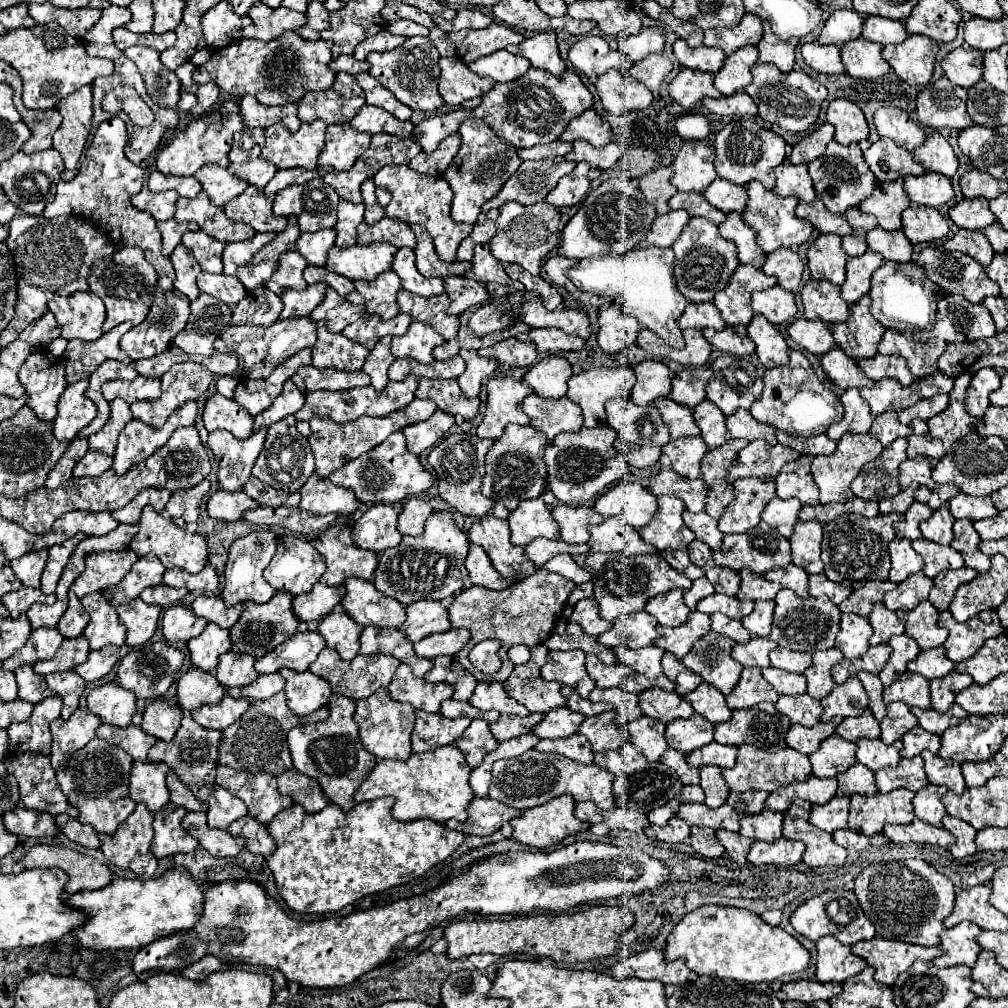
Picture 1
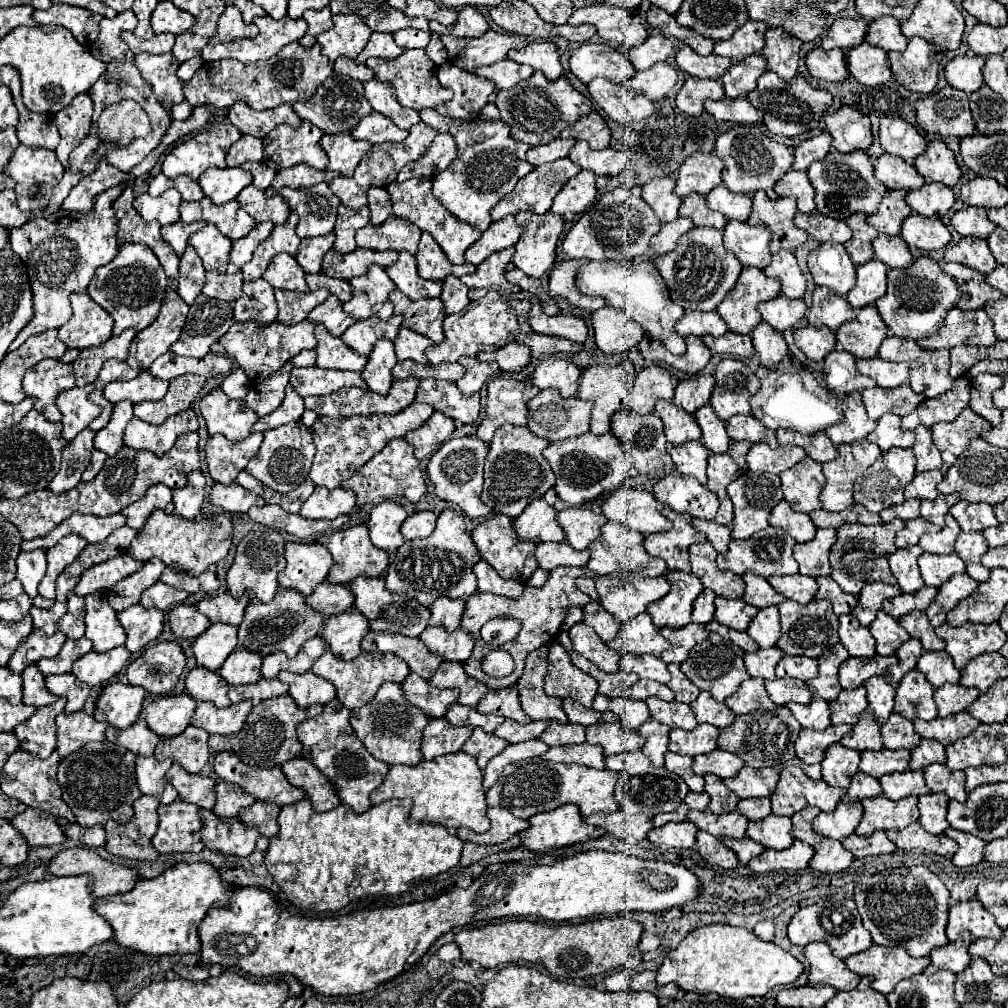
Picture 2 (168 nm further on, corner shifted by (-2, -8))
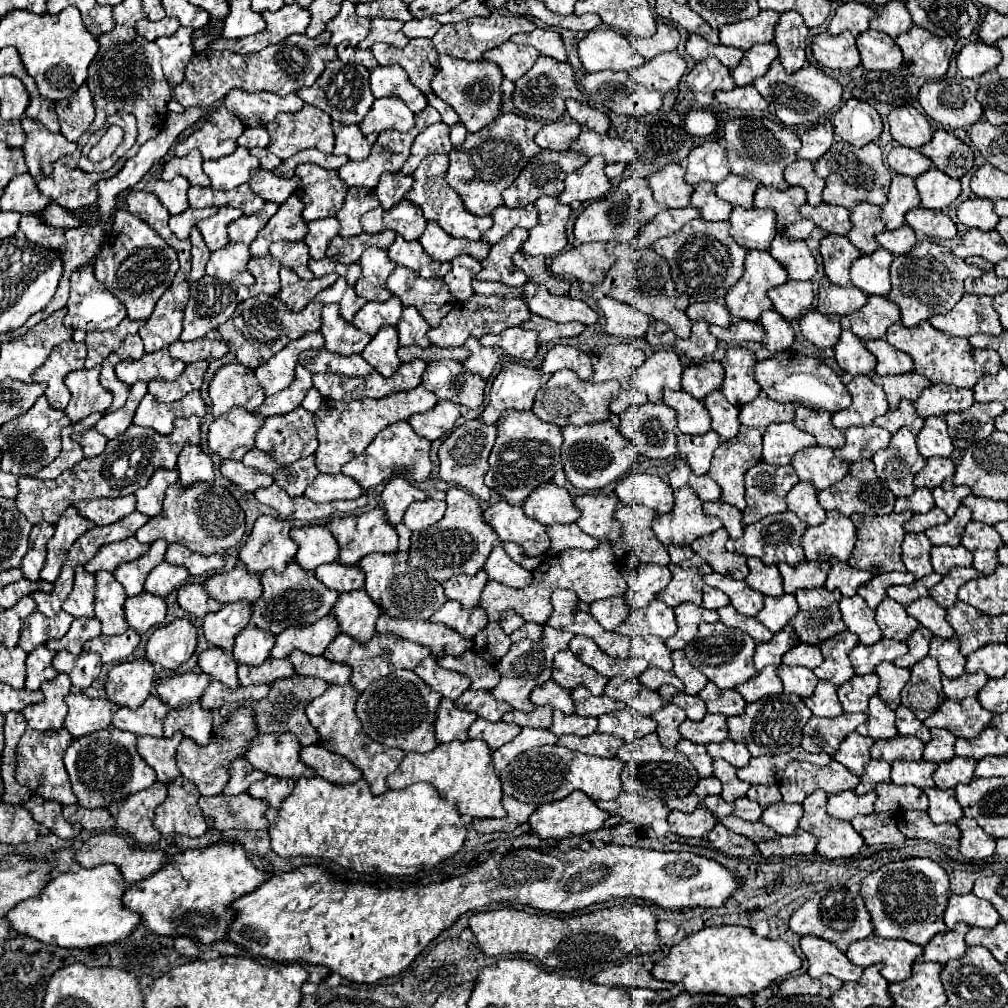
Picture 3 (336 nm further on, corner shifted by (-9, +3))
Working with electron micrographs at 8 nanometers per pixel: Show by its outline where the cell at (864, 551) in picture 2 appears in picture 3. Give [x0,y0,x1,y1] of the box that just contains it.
[848,511,912,573]

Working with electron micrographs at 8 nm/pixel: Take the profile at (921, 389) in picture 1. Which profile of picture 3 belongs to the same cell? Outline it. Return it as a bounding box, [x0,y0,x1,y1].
[872,373,930,409]

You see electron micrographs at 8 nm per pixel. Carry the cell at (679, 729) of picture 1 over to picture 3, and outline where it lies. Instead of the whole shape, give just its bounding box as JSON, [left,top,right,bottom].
[680,713,728,745]

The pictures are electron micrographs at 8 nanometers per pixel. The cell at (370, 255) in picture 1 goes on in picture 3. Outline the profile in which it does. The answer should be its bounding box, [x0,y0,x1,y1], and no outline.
[326,231,396,263]

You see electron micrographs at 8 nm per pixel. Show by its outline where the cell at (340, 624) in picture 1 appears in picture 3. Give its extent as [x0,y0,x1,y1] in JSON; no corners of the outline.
[334,589,380,643]

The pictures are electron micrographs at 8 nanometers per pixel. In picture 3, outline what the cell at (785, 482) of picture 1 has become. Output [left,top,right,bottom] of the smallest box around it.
[792,445,848,491]

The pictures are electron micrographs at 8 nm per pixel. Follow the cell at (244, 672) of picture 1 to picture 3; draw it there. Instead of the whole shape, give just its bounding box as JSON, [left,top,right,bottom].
[234,627,274,667]

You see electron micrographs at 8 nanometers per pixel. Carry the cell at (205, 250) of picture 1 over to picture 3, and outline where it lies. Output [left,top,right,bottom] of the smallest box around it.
[198,207,242,251]

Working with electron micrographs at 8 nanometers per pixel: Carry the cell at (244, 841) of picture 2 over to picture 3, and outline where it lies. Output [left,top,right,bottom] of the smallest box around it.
[200,795,268,831]

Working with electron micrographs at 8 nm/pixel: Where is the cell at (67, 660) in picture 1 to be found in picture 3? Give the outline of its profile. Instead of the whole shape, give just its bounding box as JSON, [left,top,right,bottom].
[46,619,102,655]

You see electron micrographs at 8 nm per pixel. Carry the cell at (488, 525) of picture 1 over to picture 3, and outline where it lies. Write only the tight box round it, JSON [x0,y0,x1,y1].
[484,499,550,557]

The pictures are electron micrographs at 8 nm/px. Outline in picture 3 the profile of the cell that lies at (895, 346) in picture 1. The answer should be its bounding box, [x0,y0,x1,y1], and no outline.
[886,321,1002,389]

